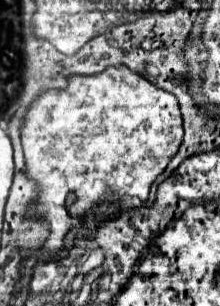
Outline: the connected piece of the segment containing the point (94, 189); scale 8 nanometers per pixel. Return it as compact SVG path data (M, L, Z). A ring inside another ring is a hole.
M107 67L97 75L69 75L67 87L61 91L47 89L29 105L21 123L21 141L25 153L25 173L39 187L37 199L27 207L27 217L47 221L49 235L39 249L55 255L63 249L65 237L75 225L83 225L85 207L95 207L105 195L119 193L147 201L149 187L179 151L183 139L183 123L177 99L151 85L145 77L133 73L129 67ZM69 193L75 193L75 203L67 203Z

